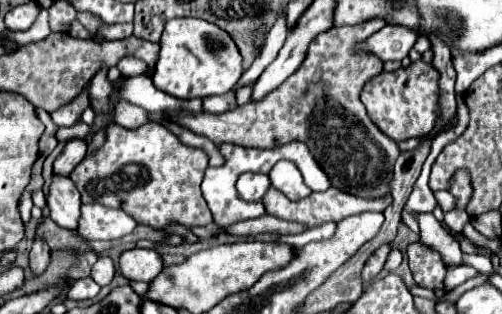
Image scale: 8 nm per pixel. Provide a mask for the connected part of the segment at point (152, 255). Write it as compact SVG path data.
M128 249L120 255L120 273L130 281L146 281L150 283L162 271L162 257L150 249Z

